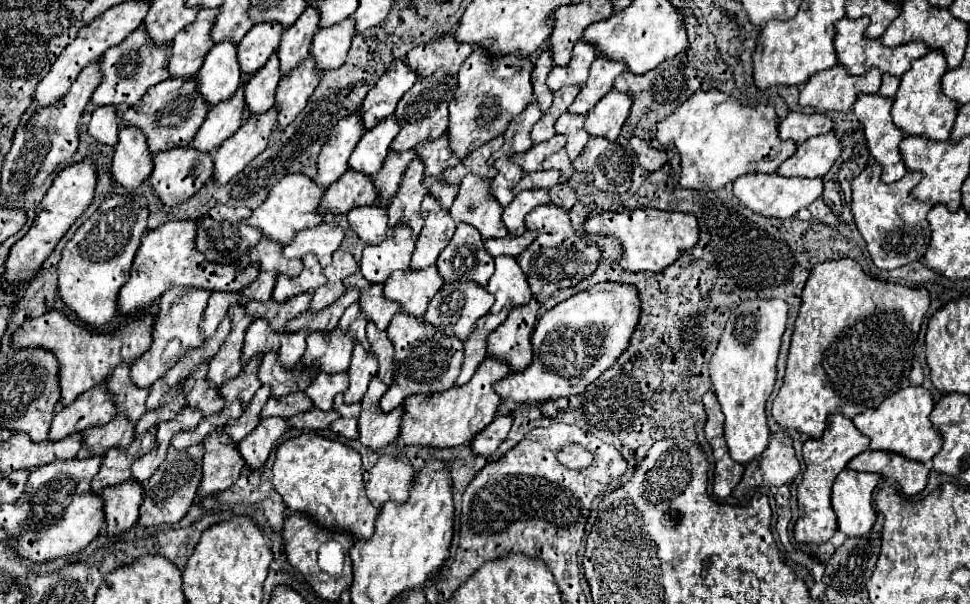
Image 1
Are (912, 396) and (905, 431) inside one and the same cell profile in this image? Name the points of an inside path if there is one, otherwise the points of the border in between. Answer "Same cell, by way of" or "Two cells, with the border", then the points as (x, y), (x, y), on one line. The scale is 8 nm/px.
Same cell, by way of (908, 420)

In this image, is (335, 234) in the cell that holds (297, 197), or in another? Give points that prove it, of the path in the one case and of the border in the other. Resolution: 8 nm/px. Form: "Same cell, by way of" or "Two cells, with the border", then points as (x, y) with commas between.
Two cells, with the border (284, 246), (292, 244), (293, 240), (295, 239), (295, 236), (299, 234), (300, 231), (317, 227), (318, 225), (321, 225), (323, 222), (327, 220)

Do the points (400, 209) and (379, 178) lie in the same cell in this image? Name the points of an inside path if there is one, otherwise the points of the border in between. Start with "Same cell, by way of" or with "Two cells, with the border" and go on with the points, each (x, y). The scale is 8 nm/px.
Two cells, with the border (391, 198), (393, 198), (393, 196), (398, 192), (401, 180), (404, 178), (404, 173), (406, 172), (408, 165), (415, 158), (417, 158)

